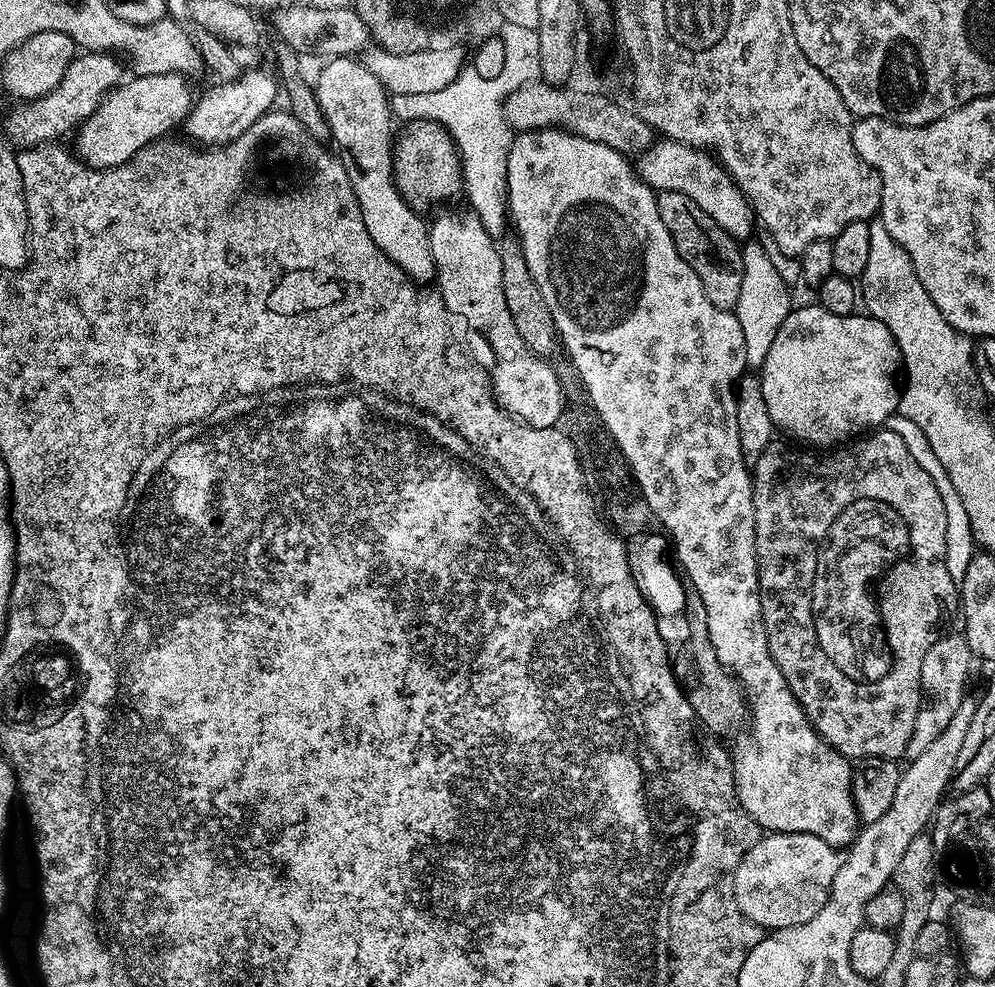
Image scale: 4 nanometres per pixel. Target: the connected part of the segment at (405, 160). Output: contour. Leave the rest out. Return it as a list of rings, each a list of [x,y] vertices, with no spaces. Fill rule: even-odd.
[[[430,119],[410,120],[403,127],[405,128],[401,132],[399,129],[395,137],[392,150],[392,173],[402,198],[410,207],[419,209],[420,204],[444,204],[447,200],[454,199],[456,195],[460,196],[465,191],[463,166],[460,152],[447,129]]]

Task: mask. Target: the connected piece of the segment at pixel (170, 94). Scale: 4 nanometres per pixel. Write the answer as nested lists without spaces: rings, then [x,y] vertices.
[[[181,73],[133,75],[131,79],[117,84],[75,129],[74,151],[91,168],[117,168],[143,148],[167,137],[164,135],[171,128],[179,129],[188,117],[194,103],[194,91]]]

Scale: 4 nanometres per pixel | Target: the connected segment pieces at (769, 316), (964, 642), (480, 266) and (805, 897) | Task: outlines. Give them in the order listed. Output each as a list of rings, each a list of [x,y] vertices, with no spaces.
[[[758,240],[745,241],[741,245],[741,252],[742,285],[734,311],[746,343],[748,368],[758,370],[764,366],[770,346],[774,344],[782,322],[789,316],[794,301],[790,296],[791,287],[779,277],[774,262],[770,261]]]
[[[941,634],[926,650],[926,658],[922,658],[922,678],[920,679],[920,691],[923,696],[920,713],[914,722],[914,734],[910,734],[907,755],[909,757],[922,754],[946,726],[950,726],[950,718],[958,714],[958,706],[966,698],[964,692],[964,682],[968,678],[968,667],[974,661],[974,649],[967,636],[957,634],[957,636],[948,636]]]
[[[471,210],[465,212],[444,212],[435,221],[431,221],[428,229],[430,246],[436,263],[435,283],[444,304],[452,312],[453,317],[465,320],[476,333],[467,337],[466,343],[472,357],[488,373],[496,403],[517,420],[535,428],[554,428],[561,422],[560,415],[566,408],[566,389],[558,380],[552,369],[552,364],[535,356],[522,342],[518,330],[514,327],[514,318],[510,318],[510,310],[506,306],[506,294],[502,294],[502,258],[497,241],[482,226],[482,222]]]
[[[769,832],[761,835],[754,846],[738,862],[738,870],[734,874],[734,898],[738,910],[765,930],[793,928],[802,922],[810,922],[818,910],[828,901],[830,886],[834,882],[834,874],[838,874],[842,861],[841,849],[835,848],[830,842],[822,842],[814,834],[801,832]]]

